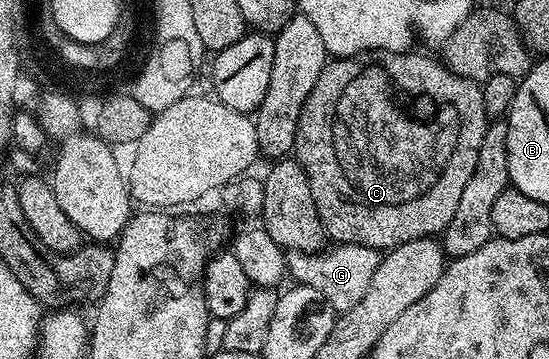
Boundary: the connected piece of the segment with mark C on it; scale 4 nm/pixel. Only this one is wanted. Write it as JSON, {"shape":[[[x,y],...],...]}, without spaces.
{"shape":[[[369,50],[347,58],[334,58],[327,61],[325,68],[320,72],[316,88],[308,92],[308,100],[304,100],[304,108],[300,112],[300,124],[296,128],[292,154],[308,176],[308,184],[316,200],[316,212],[320,212],[327,239],[338,244],[351,242],[385,252],[400,244],[408,244],[408,240],[441,236],[452,224],[452,216],[456,216],[456,208],[460,208],[460,195],[464,193],[468,180],[472,180],[476,172],[476,156],[480,156],[480,144],[484,144],[488,119],[484,112],[481,85],[470,78],[453,74],[437,57],[429,58],[426,54],[429,53]]]}

